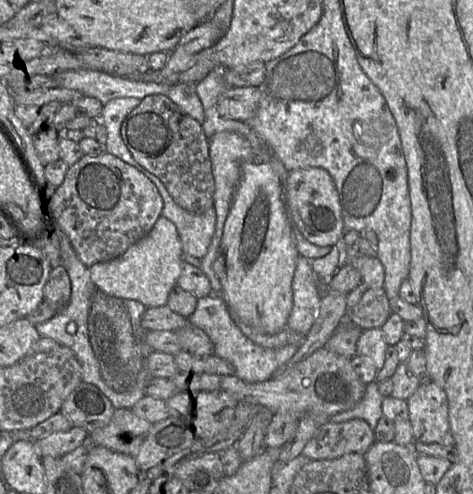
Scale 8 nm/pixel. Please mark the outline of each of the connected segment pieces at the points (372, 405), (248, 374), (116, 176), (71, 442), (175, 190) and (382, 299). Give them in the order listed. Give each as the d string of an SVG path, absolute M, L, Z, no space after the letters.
M378 382L368 383L366 384L365 394L360 402L353 409L330 417L330 421L339 423L351 419L361 419L366 421L372 430L374 430L379 419L383 416L382 402L384 398L378 389Z
M220 295L197 298L197 306L188 317L189 323L204 331L214 344L214 354L228 361L235 369L235 376L249 382L269 380L272 374L286 364L299 350L296 345L287 344L280 348L265 348L250 340L235 323L232 314Z
M105 152L97 156L84 155L80 160L70 166L63 183L50 196L50 206L56 225L66 234L80 261L89 268L95 263L106 262L121 256L132 244L146 236L161 216L163 200L157 187L143 173L118 157Z
M72 426L67 431L54 432L44 438L37 439L34 444L41 457L61 458L78 447L88 436L89 432L86 430Z
M167 95L141 99L121 124L122 140L134 160L157 176L180 207L201 214L214 203L215 183L209 154L209 139L202 125L184 113Z
M383 287L367 288L360 301L347 308L347 317L361 329L381 328L392 313Z

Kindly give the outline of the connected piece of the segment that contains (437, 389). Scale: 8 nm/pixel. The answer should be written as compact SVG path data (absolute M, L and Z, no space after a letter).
M432 381L422 383L406 401L414 441L455 447L448 398L441 386Z

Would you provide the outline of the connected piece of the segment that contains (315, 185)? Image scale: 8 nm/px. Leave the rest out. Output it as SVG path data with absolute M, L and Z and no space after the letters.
M309 167L288 172L281 194L282 205L291 225L317 246L334 246L343 240L345 227L338 191L331 175L323 168Z

